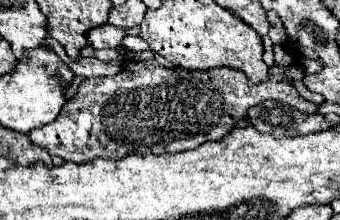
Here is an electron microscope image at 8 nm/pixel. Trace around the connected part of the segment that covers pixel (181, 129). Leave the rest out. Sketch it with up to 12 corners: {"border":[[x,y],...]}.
{"border":[[127,61],[89,77],[49,155],[161,155],[227,135],[261,101],[303,113],[291,83]]}

